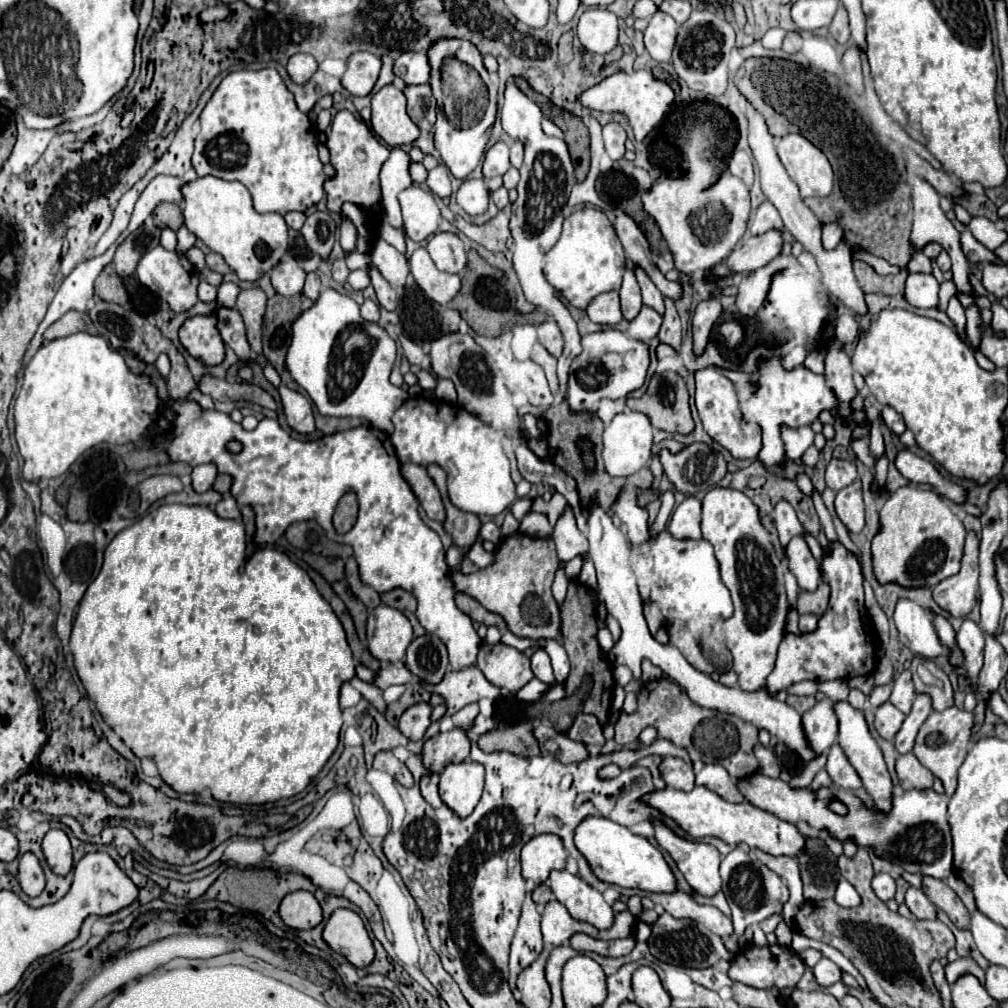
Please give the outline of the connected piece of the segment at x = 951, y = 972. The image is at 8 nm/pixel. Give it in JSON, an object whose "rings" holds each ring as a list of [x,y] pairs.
{"rings":[[[957,958],[955,962],[947,964],[945,966],[945,976],[947,976],[947,982],[953,984],[957,978],[961,978],[963,974],[973,974],[981,984],[983,984],[983,976],[985,976],[985,970],[979,968],[979,964],[973,960],[973,958]]]}

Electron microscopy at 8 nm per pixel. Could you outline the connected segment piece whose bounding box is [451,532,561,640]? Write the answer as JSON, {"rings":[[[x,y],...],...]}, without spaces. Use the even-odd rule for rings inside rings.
{"rings":[[[511,534],[503,540],[495,564],[473,574],[453,572],[453,584],[457,592],[469,594],[481,602],[487,610],[501,614],[507,628],[519,638],[559,638],[559,606],[551,594],[555,570],[559,566],[555,542],[551,538],[531,538],[525,534]]]}

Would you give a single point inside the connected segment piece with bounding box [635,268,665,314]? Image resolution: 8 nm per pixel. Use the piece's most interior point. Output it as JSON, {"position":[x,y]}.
{"position":[652,297]}

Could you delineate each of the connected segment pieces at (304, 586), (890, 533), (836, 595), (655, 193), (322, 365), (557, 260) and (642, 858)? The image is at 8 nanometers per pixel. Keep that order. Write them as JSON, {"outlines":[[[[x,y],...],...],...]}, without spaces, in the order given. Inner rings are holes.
{"outlines":[[[[159,506],[133,526],[121,530],[105,548],[103,568],[89,584],[79,604],[69,642],[75,658],[75,670],[89,698],[95,702],[103,720],[131,748],[131,752],[137,758],[155,758],[161,778],[175,792],[199,794],[209,788],[215,800],[229,804],[275,802],[281,798],[291,798],[311,784],[339,744],[339,730],[343,726],[339,688],[355,676],[355,662],[345,640],[345,630],[329,602],[325,602],[325,598],[317,592],[309,574],[272,546],[257,547],[251,554],[247,554],[247,548],[249,542],[243,522],[221,518],[207,506]]],[[[903,486],[887,496],[879,514],[881,514],[881,530],[875,534],[871,550],[875,576],[881,584],[897,582],[901,586],[937,586],[941,580],[959,572],[967,532],[963,522],[949,508],[949,502],[945,502],[935,490],[919,490],[913,486]]],[[[841,542],[829,544],[831,554],[825,556],[821,564],[823,580],[831,586],[831,600],[829,608],[819,620],[819,626],[811,634],[793,636],[787,634],[779,646],[777,662],[773,672],[767,676],[767,694],[771,698],[777,696],[777,692],[787,690],[791,684],[801,680],[837,680],[837,678],[855,678],[871,674],[877,666],[877,654],[875,644],[871,638],[869,620],[865,616],[865,604],[863,604],[863,574],[857,558],[843,548]]],[[[723,170],[719,180],[701,192],[693,192],[679,178],[659,178],[649,190],[641,192],[641,198],[645,210],[655,218],[663,238],[671,246],[675,268],[683,274],[691,276],[695,270],[713,268],[729,256],[745,236],[751,210],[749,190],[729,170]]],[[[323,290],[319,300],[305,310],[293,324],[293,340],[287,352],[287,370],[295,378],[299,386],[303,386],[317,406],[317,410],[325,416],[357,416],[369,420],[371,426],[393,432],[391,416],[393,412],[407,400],[407,392],[399,386],[393,386],[389,382],[389,374],[393,370],[397,356],[395,340],[377,324],[367,324],[359,314],[359,304],[339,294],[337,290]],[[345,330],[347,338],[347,354],[355,356],[355,378],[347,378],[345,390],[341,390],[337,396],[329,396],[327,382],[329,382],[329,360],[333,352],[333,344],[337,336]]],[[[587,206],[583,210],[573,212],[569,218],[565,218],[561,238],[545,254],[543,272],[549,284],[563,298],[567,298],[571,306],[579,310],[585,310],[595,296],[609,290],[619,290],[625,272],[625,252],[605,212]]],[[[585,818],[575,830],[575,846],[587,858],[593,874],[603,882],[617,884],[621,888],[639,888],[645,892],[675,892],[677,888],[673,870],[665,862],[661,850],[647,838],[633,834],[629,828],[615,824],[609,818]]]]}

